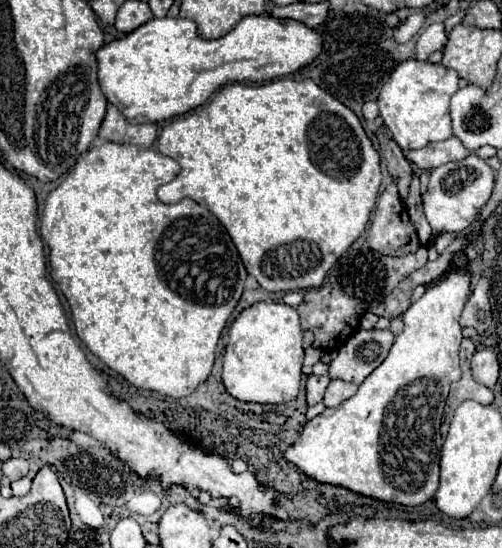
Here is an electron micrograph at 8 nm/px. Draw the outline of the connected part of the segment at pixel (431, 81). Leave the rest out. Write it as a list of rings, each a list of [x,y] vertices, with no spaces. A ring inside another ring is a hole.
[[[419,60],[401,62],[395,72],[383,84],[377,104],[385,126],[393,134],[393,140],[403,150],[425,148],[431,142],[447,140],[453,136],[449,118],[449,100],[457,92],[459,76],[441,64],[429,64]]]

